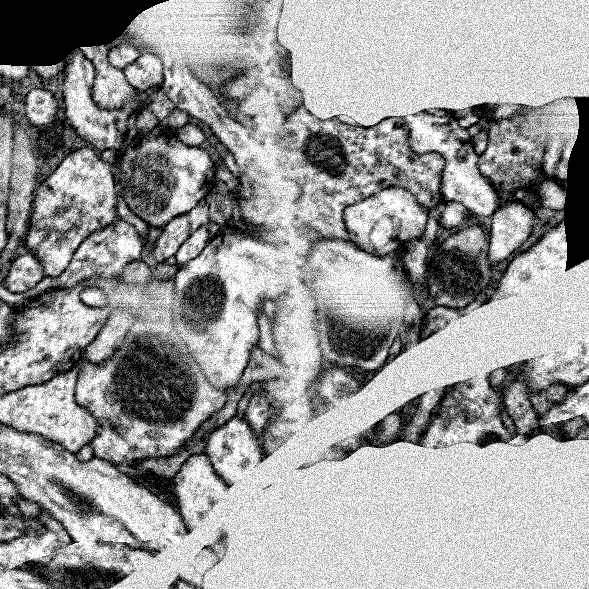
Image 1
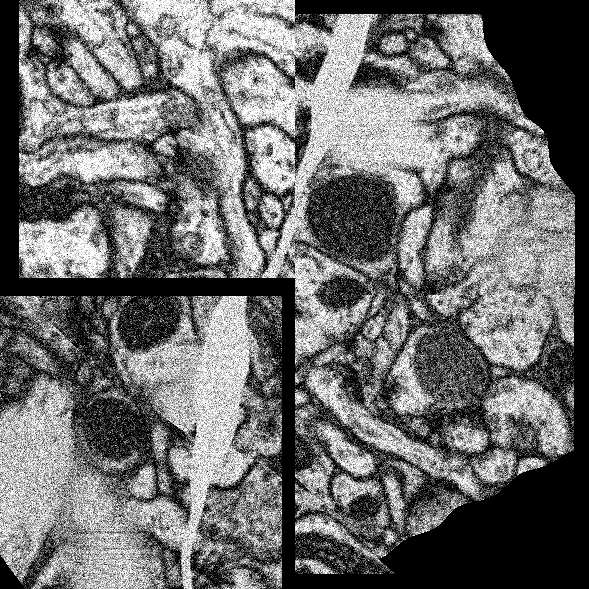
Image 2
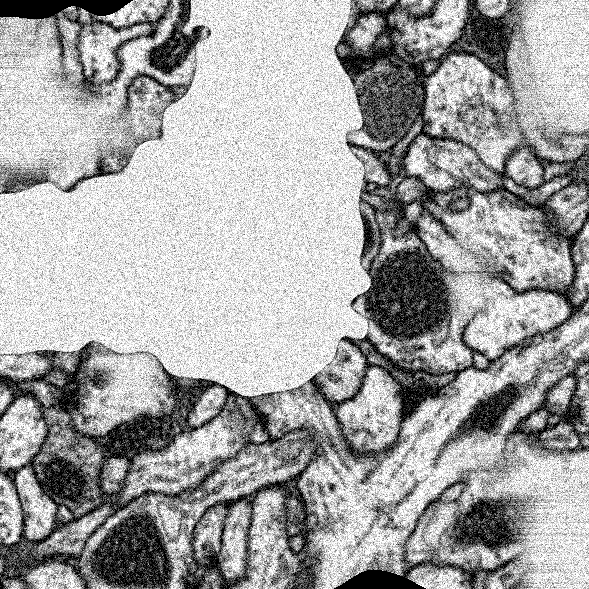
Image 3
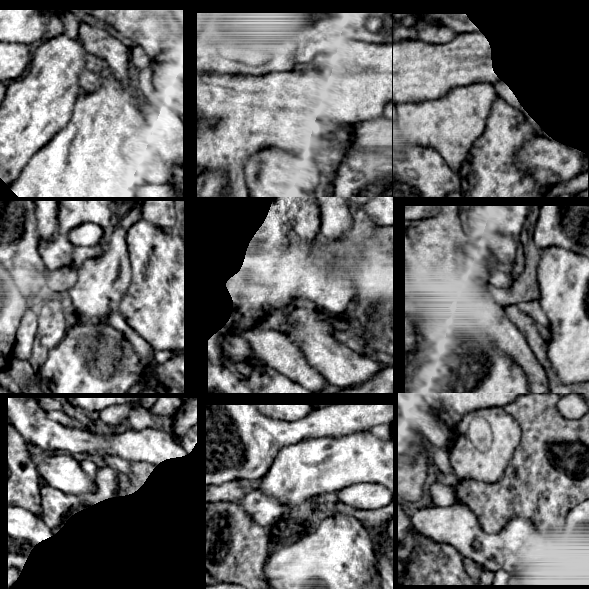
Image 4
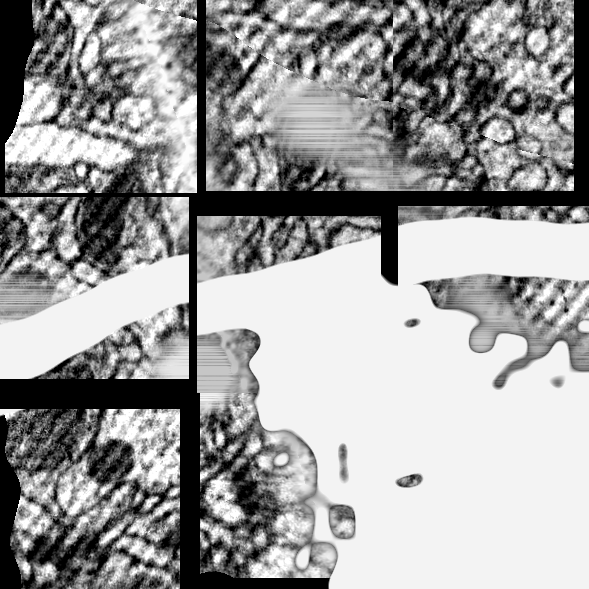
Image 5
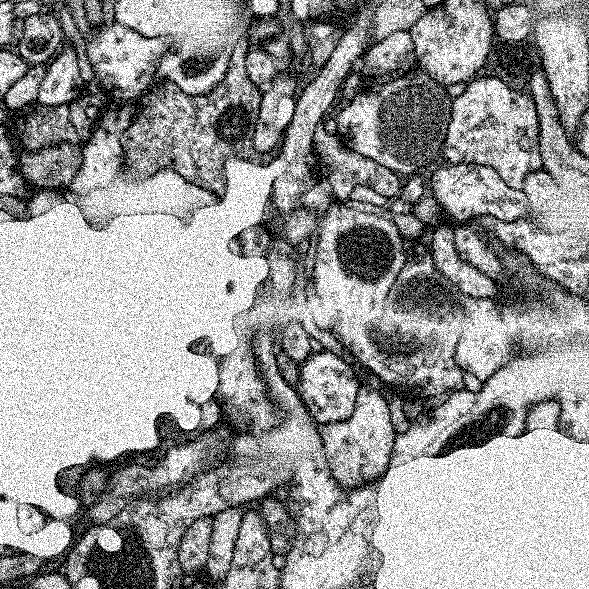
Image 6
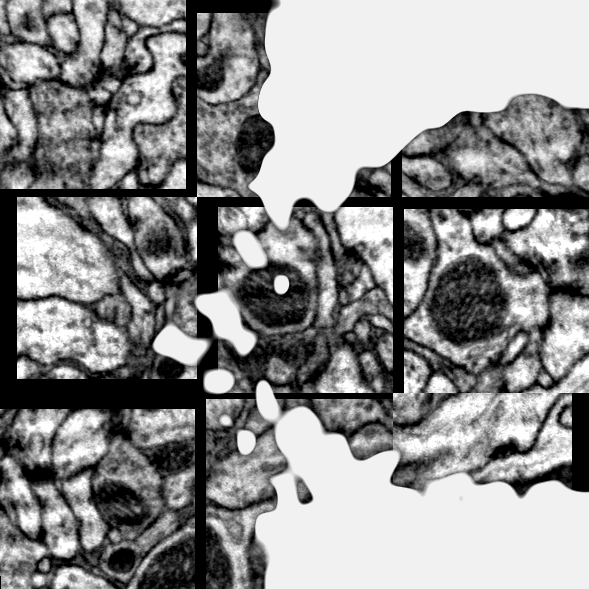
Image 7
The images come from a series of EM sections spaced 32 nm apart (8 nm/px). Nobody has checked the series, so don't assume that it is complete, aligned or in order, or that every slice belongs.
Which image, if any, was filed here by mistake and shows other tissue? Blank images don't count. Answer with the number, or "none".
5

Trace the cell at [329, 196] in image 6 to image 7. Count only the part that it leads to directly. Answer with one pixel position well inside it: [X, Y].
[243, 145]

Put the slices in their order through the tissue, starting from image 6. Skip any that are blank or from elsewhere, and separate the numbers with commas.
6, 2, 3, 1, 4, 7

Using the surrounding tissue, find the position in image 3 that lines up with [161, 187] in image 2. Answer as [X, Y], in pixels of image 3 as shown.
[229, 402]

